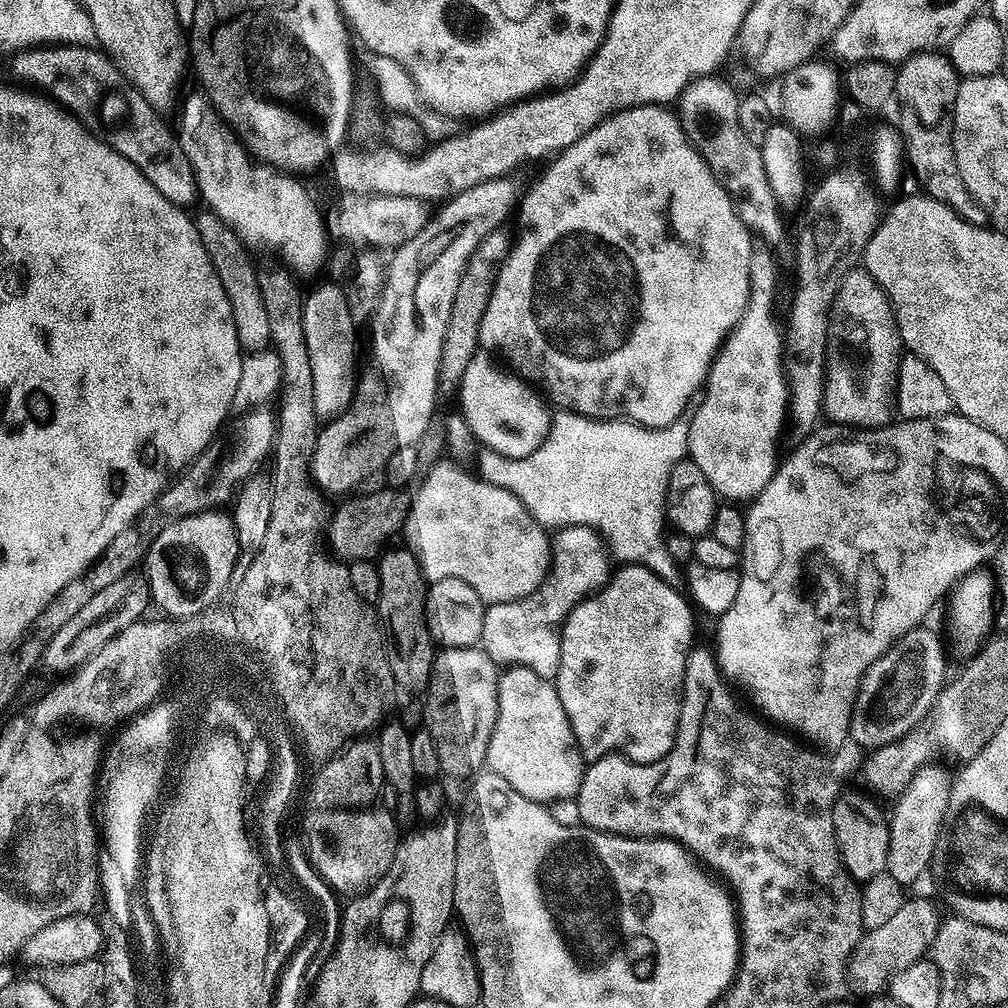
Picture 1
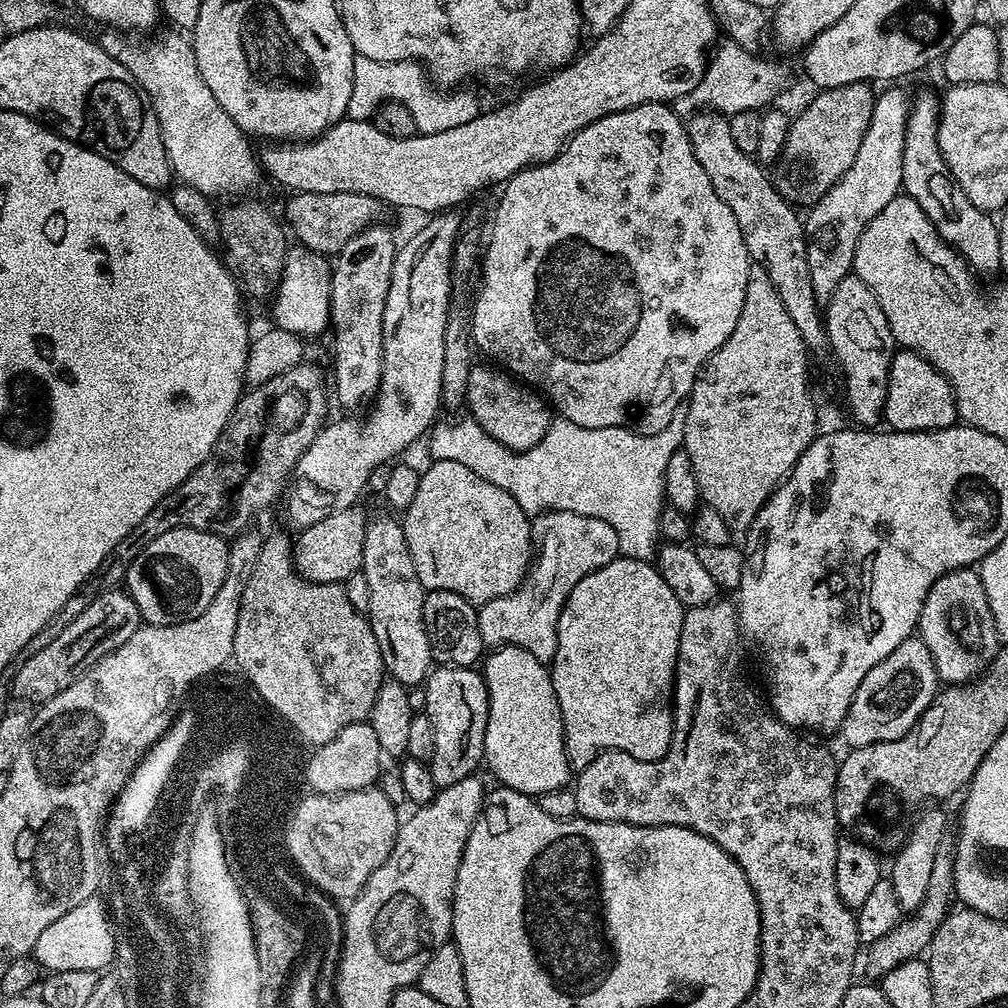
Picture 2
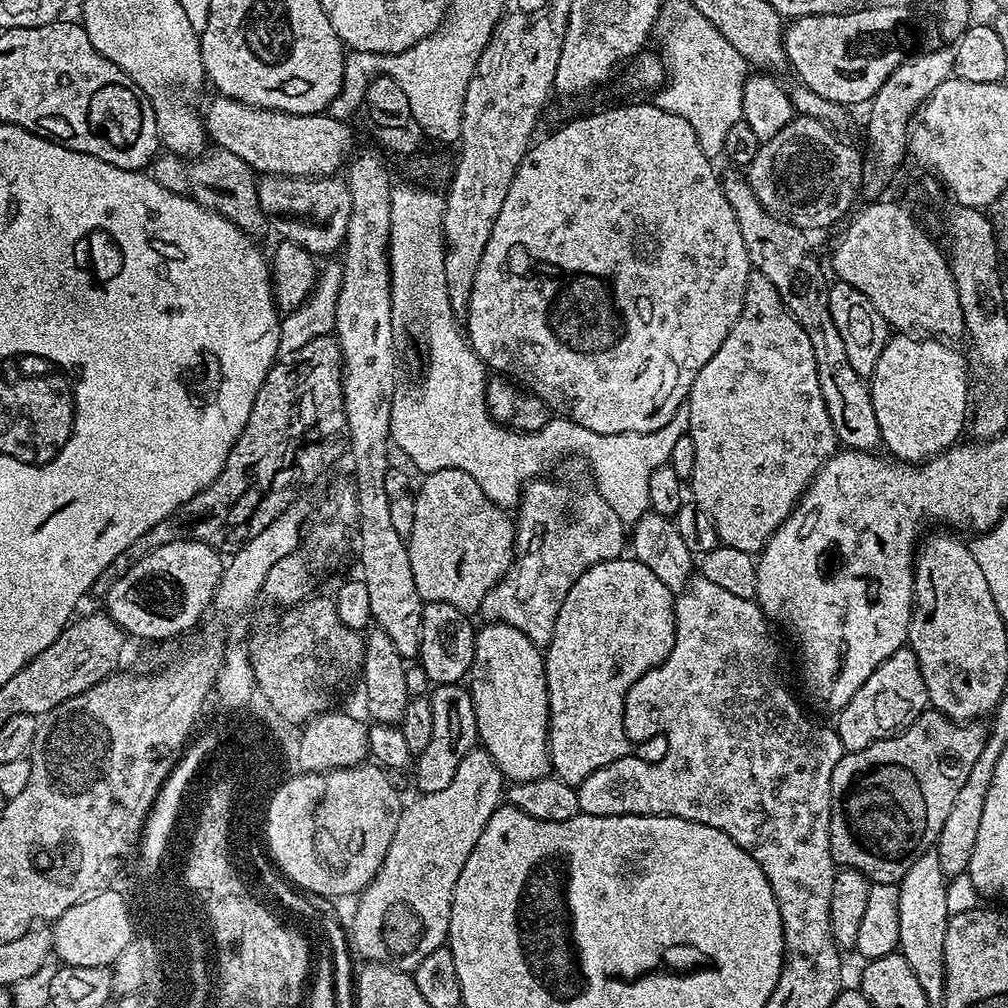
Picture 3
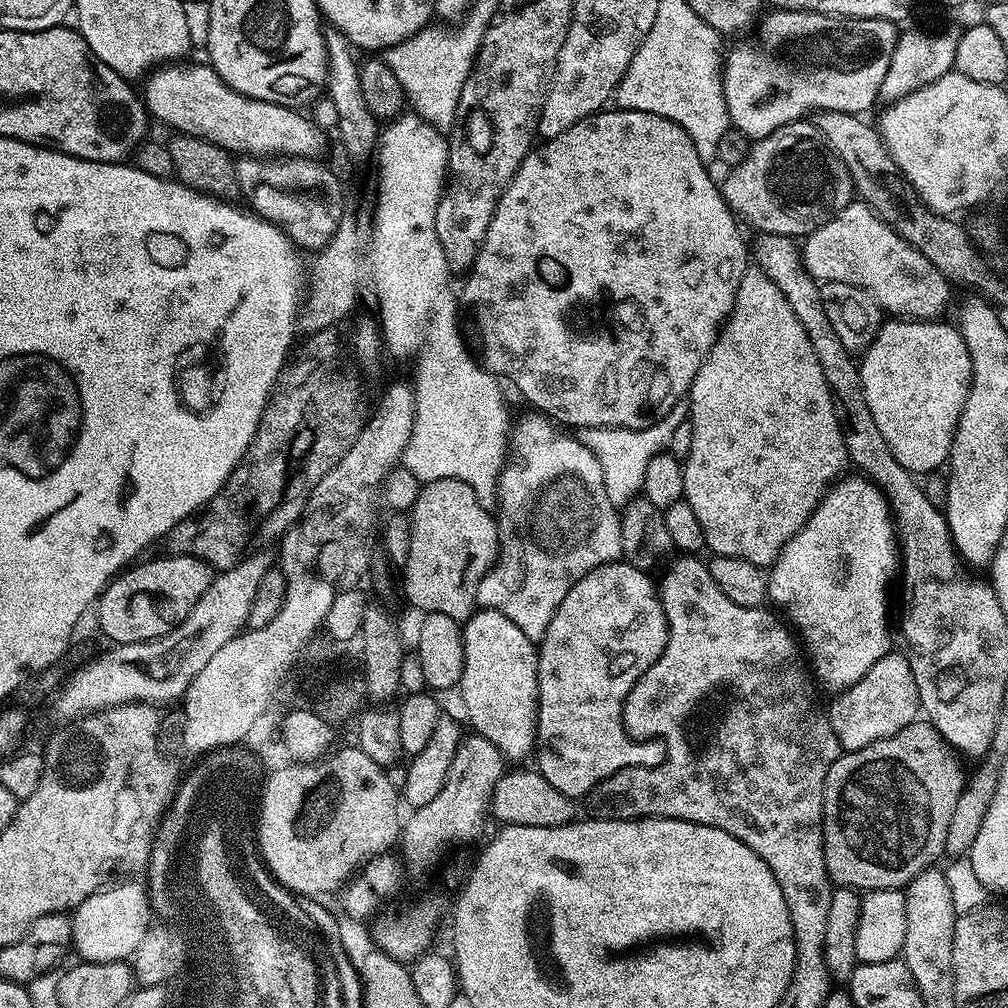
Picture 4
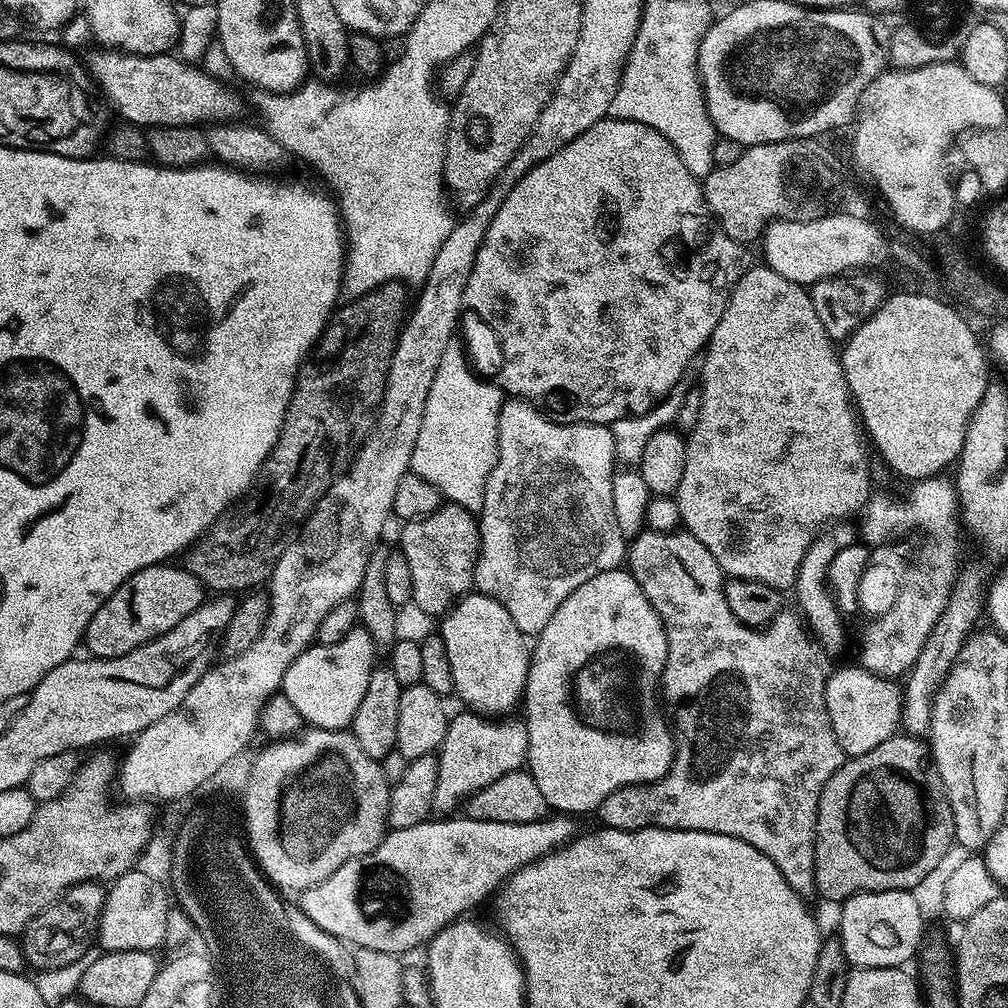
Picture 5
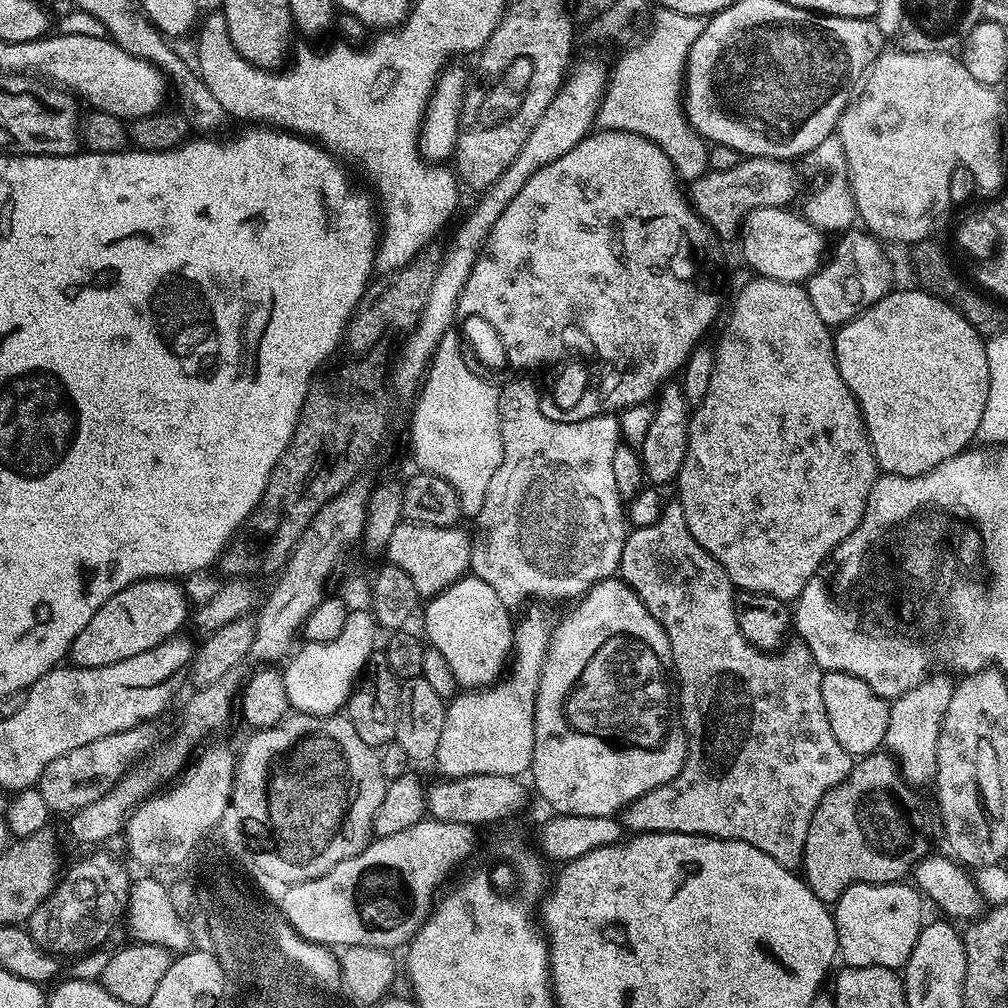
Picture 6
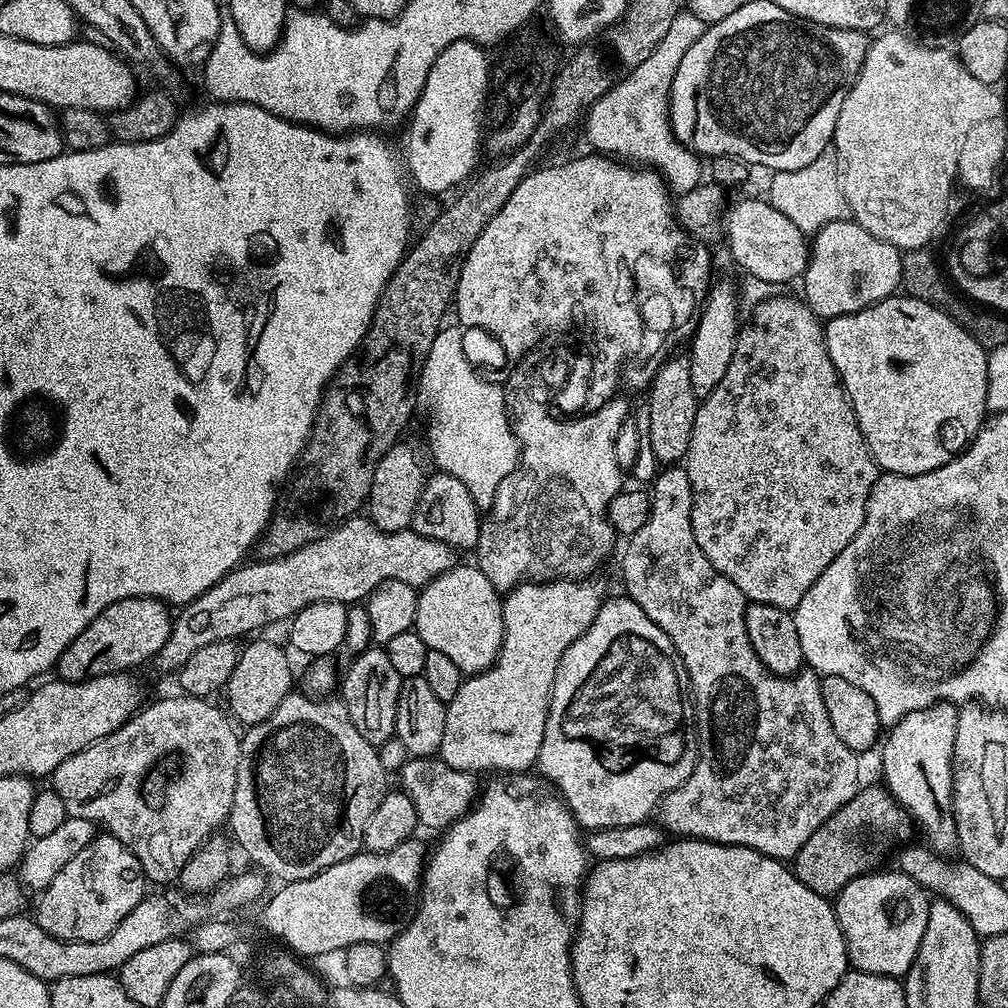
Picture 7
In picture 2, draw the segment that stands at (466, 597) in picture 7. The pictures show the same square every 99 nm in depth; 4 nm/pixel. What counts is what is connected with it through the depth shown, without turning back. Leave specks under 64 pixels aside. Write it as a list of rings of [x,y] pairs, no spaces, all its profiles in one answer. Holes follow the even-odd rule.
[[[513,644],[489,651],[483,657],[483,664],[482,675],[488,691],[486,768],[488,764],[503,787],[533,798],[550,790],[569,787],[570,765],[564,745],[564,723],[549,665]]]

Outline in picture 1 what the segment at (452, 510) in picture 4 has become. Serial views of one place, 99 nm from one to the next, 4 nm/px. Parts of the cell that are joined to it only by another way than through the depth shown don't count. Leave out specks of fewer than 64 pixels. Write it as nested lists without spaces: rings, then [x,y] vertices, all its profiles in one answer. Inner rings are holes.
[[[441,458],[429,468],[432,469],[428,473],[423,473],[424,481],[422,476],[415,485],[416,492],[411,493],[412,505],[402,529],[403,543],[416,559],[425,581],[462,578],[462,582],[478,590],[478,598],[482,598],[485,605],[514,602],[534,594],[547,578],[548,567],[552,564],[552,545],[544,525],[528,513],[526,506],[522,506],[510,490],[502,490],[479,475],[471,476],[467,467],[451,458]]]

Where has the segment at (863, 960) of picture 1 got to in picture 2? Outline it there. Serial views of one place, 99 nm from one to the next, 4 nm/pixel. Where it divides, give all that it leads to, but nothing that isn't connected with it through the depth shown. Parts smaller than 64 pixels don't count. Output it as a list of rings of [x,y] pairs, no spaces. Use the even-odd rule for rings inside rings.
[[[942,846],[934,858],[934,870],[930,873],[930,886],[922,906],[918,906],[915,912],[905,915],[900,923],[894,926],[894,930],[890,930],[890,934],[878,938],[878,942],[867,945],[868,972],[870,975],[876,976],[872,978],[882,978],[887,972],[894,970],[894,966],[898,966],[907,960],[923,957],[929,951],[938,926],[950,911],[948,896],[950,900],[955,890],[956,861],[954,852],[951,847]]]

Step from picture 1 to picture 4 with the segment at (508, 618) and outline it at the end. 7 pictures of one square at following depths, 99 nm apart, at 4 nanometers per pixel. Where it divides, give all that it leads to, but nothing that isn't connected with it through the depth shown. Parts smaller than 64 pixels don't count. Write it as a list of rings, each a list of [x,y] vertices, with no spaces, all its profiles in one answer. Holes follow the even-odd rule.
[[[543,414],[531,415],[522,417],[517,424],[515,421],[510,432],[510,455],[507,457],[504,468],[500,471],[500,482],[496,485],[500,553],[497,554],[496,563],[493,564],[492,569],[484,575],[482,582],[478,582],[476,602],[481,609],[493,608],[498,614],[510,618],[510,622],[514,622],[514,626],[518,626],[518,630],[522,630],[522,634],[526,634],[526,638],[538,642],[546,634],[546,630],[550,626],[550,618],[554,618],[558,606],[562,606],[562,598],[566,598],[566,594],[570,594],[572,587],[582,578],[586,578],[586,574],[590,574],[590,570],[603,564],[617,563],[621,559],[622,530],[620,529],[620,512],[617,505],[612,504],[606,494],[606,482],[598,458],[575,435],[563,436],[560,433],[563,431],[549,417]]]

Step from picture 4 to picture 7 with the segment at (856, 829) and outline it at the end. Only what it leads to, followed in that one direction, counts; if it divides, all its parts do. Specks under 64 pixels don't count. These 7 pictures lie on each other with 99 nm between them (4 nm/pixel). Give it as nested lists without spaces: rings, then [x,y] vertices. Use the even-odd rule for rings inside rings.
[[[883,786],[877,788],[861,787],[826,823],[798,850],[794,861],[794,871],[802,886],[810,886],[814,894],[835,897],[856,876],[863,876],[873,867],[872,852],[860,839],[864,832],[876,831],[884,836],[897,836],[904,840],[908,836],[910,817],[893,798],[891,792]]]

